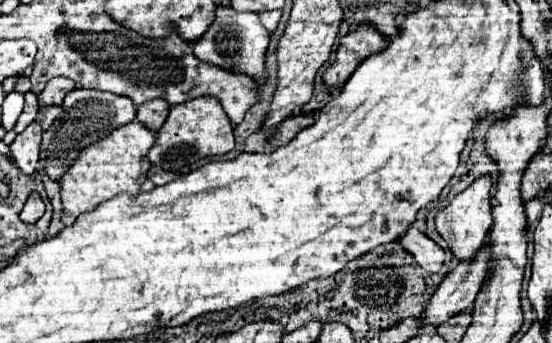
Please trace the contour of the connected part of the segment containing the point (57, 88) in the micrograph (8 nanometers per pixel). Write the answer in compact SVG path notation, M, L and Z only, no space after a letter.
M52 78L48 86L42 90L38 96L40 106L50 106L50 104L62 104L64 96L74 88L74 82L68 78Z

